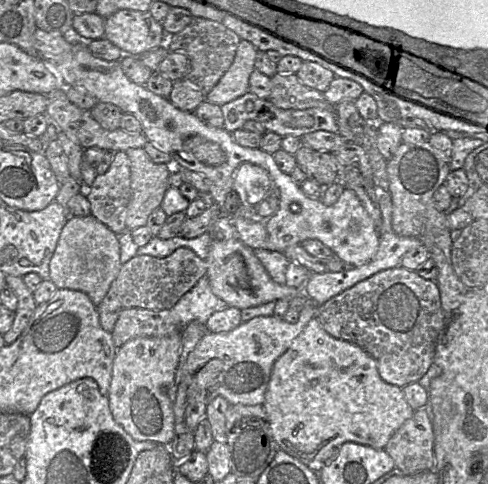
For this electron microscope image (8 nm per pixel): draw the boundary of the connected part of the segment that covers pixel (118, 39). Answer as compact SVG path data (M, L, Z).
M119 10L105 19L104 38L118 47L123 55L139 56L142 53L163 46L165 32L161 22L156 21L149 10Z

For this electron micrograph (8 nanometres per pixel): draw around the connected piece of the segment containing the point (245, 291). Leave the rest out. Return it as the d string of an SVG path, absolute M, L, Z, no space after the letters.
M239 238L224 241L212 240L205 262L207 265L206 275L212 292L230 307L243 310L279 299L289 300L301 292L301 290L286 284L274 282L255 256L253 249L245 245Z

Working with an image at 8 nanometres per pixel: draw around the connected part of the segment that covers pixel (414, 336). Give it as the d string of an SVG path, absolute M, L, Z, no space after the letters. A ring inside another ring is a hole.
M399 265L382 270L317 306L316 318L328 334L356 344L372 356L385 382L403 388L418 382L433 363L445 312L435 280L424 279Z

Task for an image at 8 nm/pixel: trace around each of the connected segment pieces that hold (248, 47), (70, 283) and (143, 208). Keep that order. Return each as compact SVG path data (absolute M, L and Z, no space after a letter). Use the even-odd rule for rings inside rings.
M240 40L233 62L205 99L218 106L249 92L249 78L255 70L258 50L246 40Z
M70 216L49 263L50 279L58 289L86 293L98 308L116 279L122 263L118 235L94 216Z
M143 148L126 150L130 161L131 196L127 207L126 227L132 231L145 226L149 215L161 207L168 189L172 164L154 163Z

